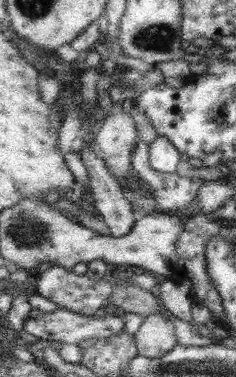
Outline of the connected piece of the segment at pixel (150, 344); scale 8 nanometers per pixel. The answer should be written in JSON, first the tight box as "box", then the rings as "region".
{"box":[134,314,178,358],"region":[[[150,314],[134,334],[138,354],[150,358],[162,358],[178,346],[174,324],[161,314]]]}

